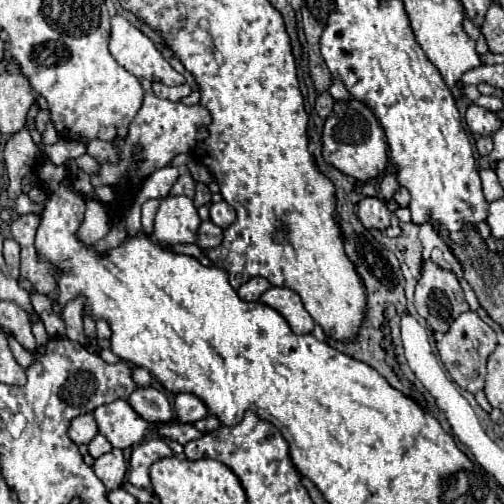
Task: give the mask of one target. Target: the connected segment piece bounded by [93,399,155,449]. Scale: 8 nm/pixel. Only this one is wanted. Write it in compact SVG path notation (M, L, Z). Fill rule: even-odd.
M123 399L97 407L93 415L97 421L99 433L107 437L109 443L117 449L125 449L139 443L149 433L149 429L155 427L145 419L141 419L133 411L133 407Z

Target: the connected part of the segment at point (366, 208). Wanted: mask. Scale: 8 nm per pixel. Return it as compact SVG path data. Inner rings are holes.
M363 197L357 203L357 217L367 229L385 231L389 227L391 213L389 213L385 201L381 201L379 197Z

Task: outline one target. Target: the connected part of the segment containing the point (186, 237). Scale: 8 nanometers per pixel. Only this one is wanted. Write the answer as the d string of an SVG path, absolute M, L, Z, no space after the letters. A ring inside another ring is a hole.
M167 195L159 199L155 213L155 239L163 245L193 243L201 219L193 201L185 195Z

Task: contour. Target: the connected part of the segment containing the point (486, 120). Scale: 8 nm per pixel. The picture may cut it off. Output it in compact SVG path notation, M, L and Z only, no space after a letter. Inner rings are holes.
M469 105L465 121L467 121L469 131L475 135L493 135L501 125L501 121L497 119L495 113L491 113L483 107L477 107L477 105Z

